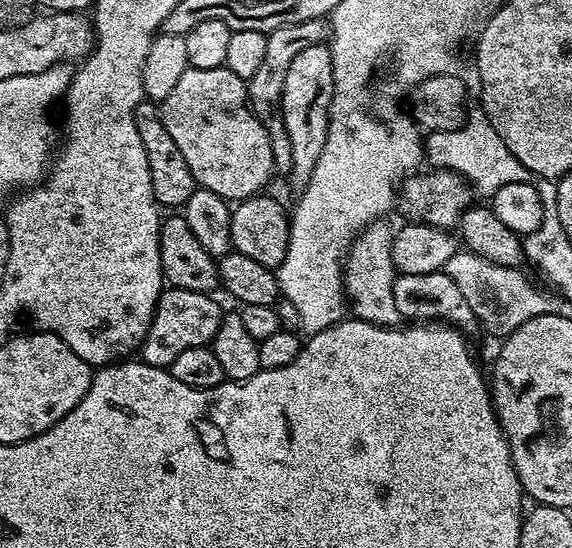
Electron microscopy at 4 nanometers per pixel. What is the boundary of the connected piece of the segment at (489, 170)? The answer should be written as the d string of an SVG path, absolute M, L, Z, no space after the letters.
M479 106L472 109L471 115L460 128L450 132L430 131L424 137L423 145L424 159L432 169L450 170L461 175L479 194L481 192L485 196L492 196L506 184L527 183L533 178L530 170L512 155Z

